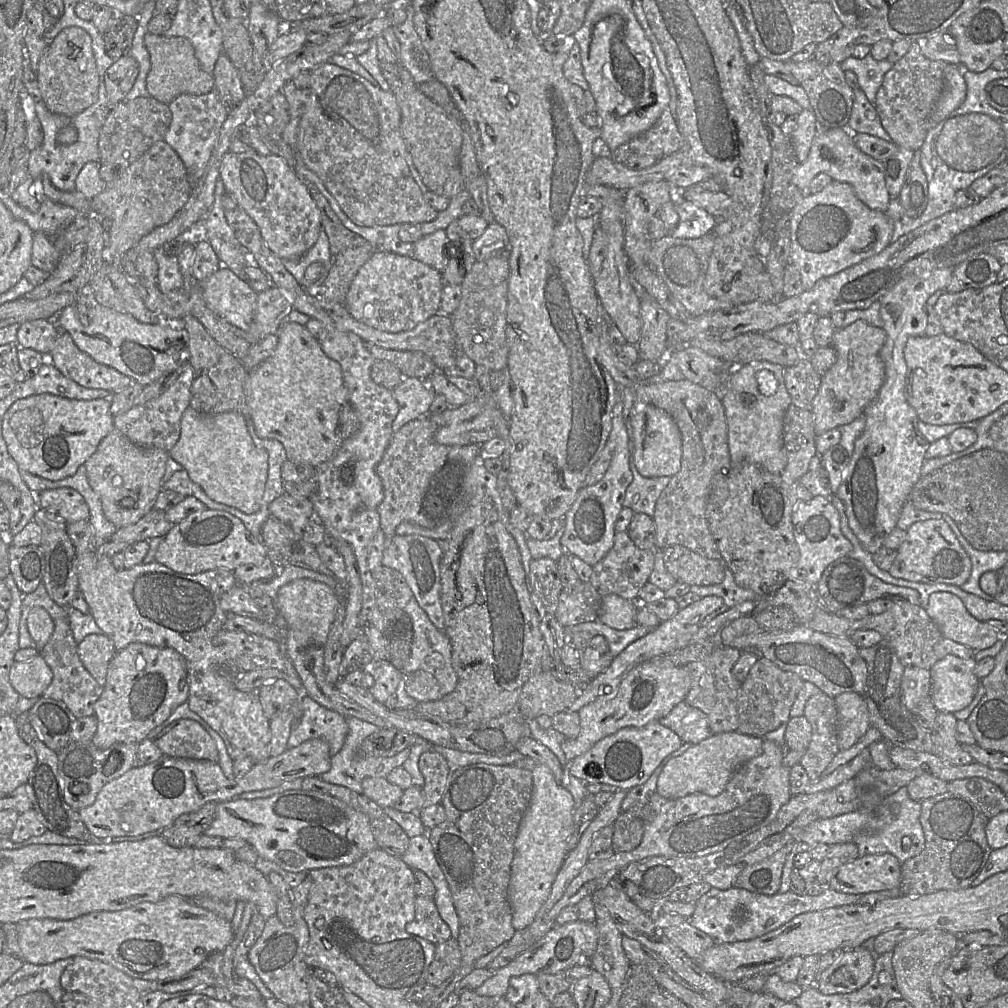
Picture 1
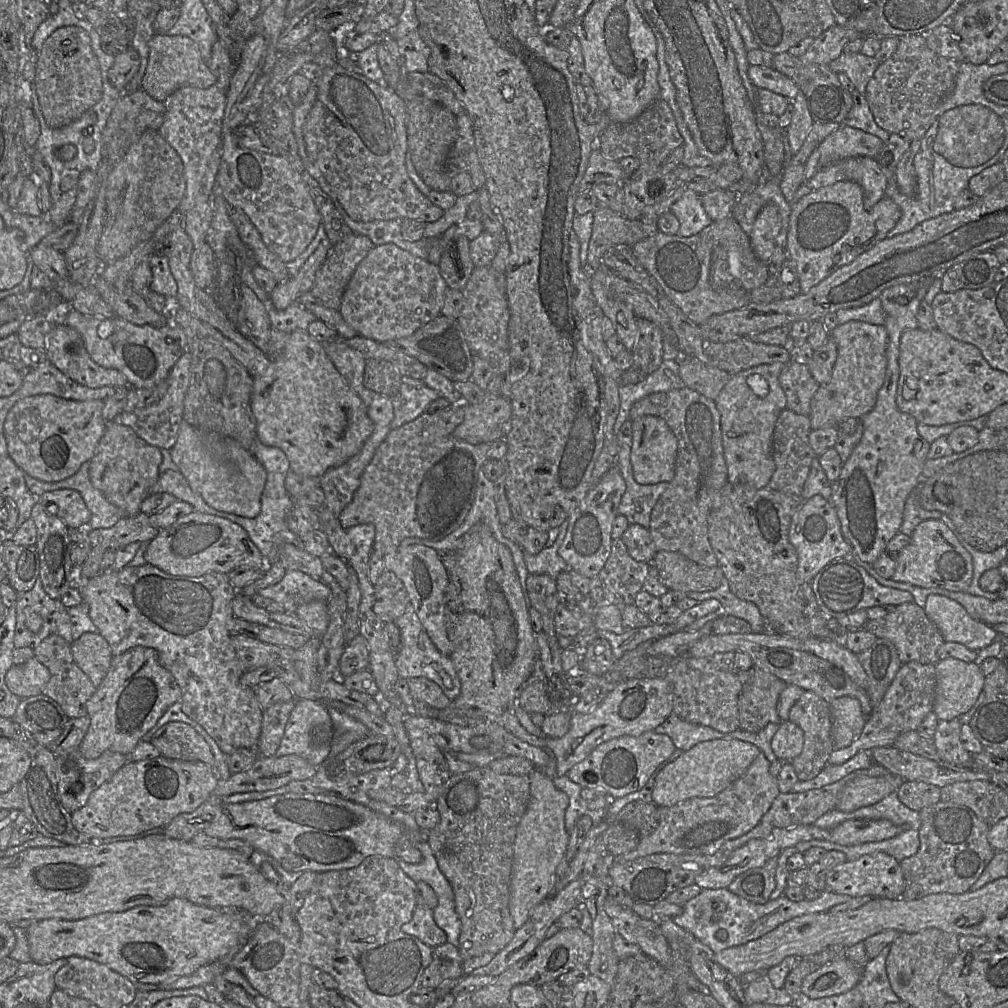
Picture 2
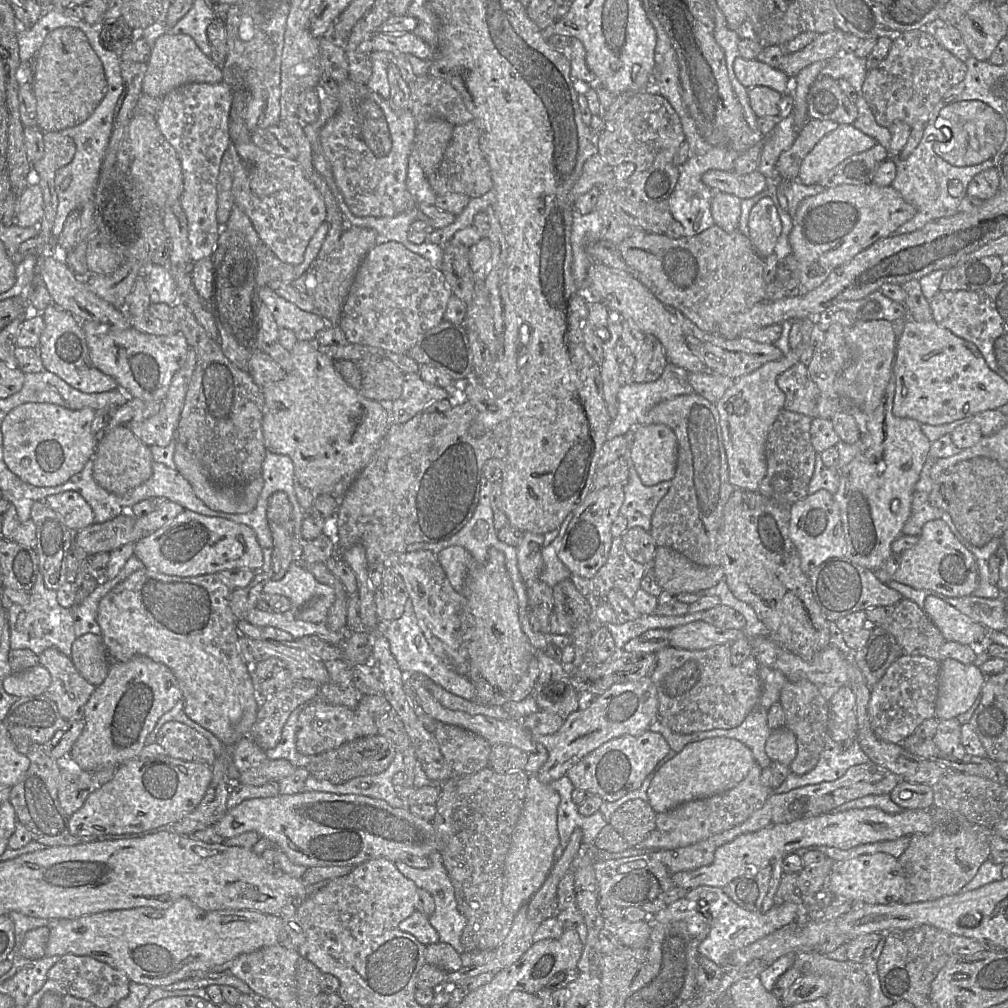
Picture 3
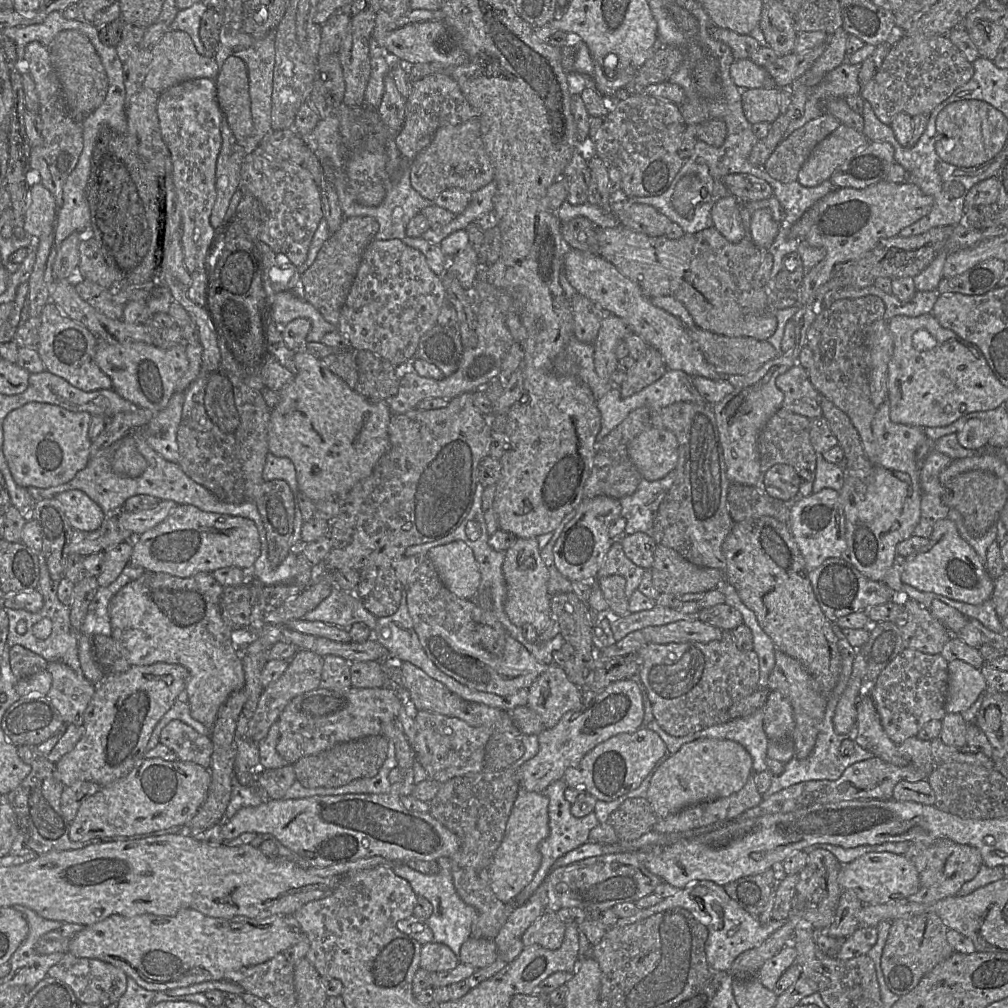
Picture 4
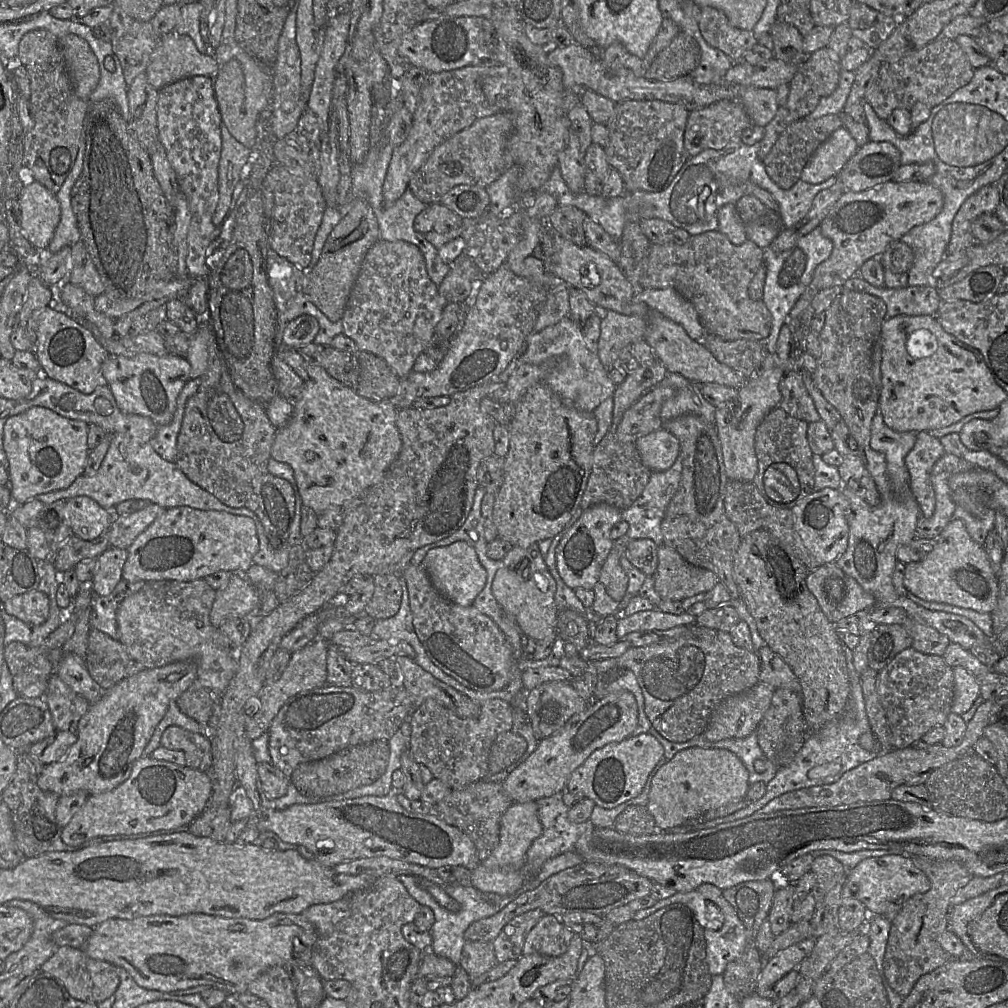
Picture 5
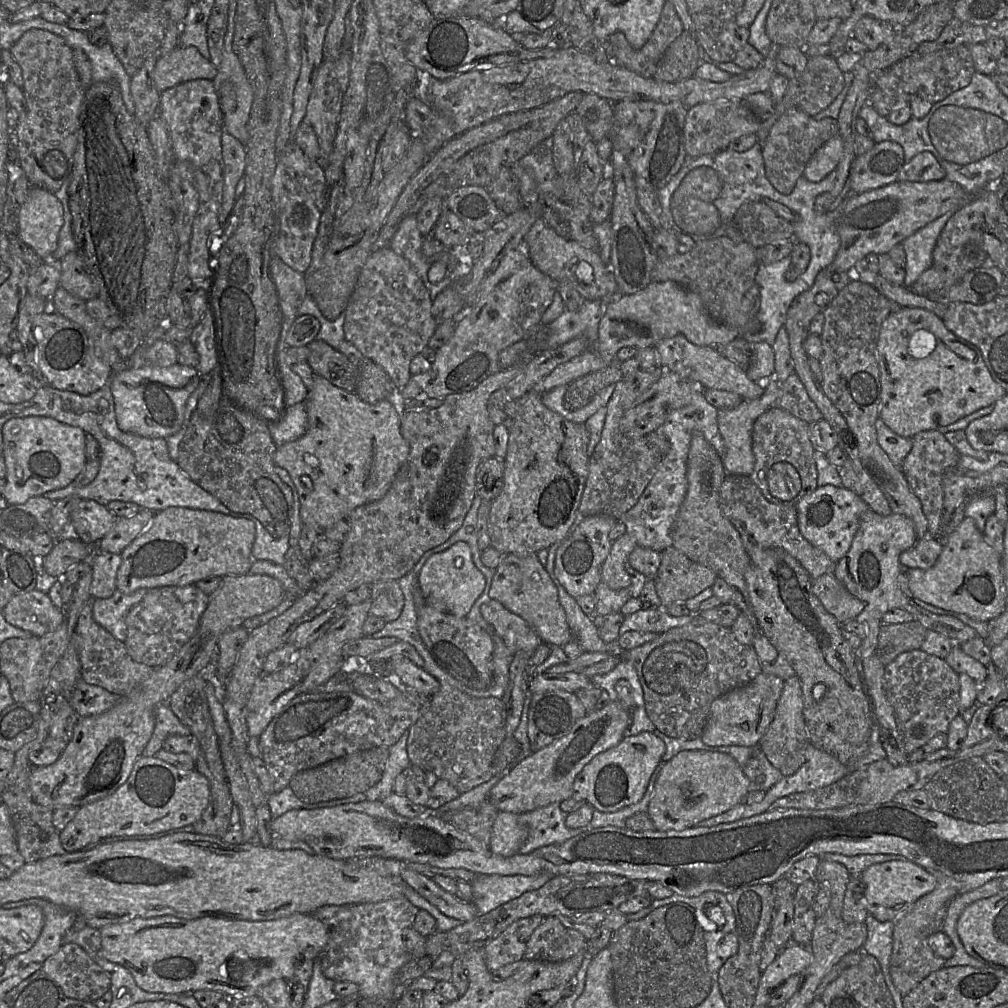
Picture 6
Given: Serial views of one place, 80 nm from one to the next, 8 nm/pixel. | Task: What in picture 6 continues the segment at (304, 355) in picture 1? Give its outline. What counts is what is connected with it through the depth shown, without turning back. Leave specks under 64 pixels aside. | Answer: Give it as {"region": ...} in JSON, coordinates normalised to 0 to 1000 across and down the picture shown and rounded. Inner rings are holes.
{"region":[[[312,370],[311,382],[300,399],[305,412],[304,428],[298,435],[275,442],[272,459],[286,467],[296,486],[301,521],[321,527],[334,517],[343,515],[355,502],[378,495],[404,456],[407,442],[398,429],[397,403],[393,394],[366,401],[358,397],[352,389],[333,384]]]}

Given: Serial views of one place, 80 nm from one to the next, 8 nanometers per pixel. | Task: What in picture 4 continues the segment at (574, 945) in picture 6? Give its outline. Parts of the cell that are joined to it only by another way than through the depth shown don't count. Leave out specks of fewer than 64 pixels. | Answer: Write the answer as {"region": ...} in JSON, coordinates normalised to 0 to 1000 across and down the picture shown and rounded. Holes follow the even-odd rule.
{"region":[[[542,904],[528,916],[518,929],[520,939],[533,937],[542,941],[556,940],[561,929],[560,917],[551,905]]]}

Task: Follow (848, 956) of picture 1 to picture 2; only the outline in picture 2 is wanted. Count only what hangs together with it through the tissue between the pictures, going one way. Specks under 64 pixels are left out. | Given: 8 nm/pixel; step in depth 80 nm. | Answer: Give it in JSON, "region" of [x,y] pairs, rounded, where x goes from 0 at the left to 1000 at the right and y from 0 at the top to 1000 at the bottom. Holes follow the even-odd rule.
{"region":[[[830,949],[802,966],[794,984],[805,991],[839,985],[853,972],[855,959],[838,949]]]}

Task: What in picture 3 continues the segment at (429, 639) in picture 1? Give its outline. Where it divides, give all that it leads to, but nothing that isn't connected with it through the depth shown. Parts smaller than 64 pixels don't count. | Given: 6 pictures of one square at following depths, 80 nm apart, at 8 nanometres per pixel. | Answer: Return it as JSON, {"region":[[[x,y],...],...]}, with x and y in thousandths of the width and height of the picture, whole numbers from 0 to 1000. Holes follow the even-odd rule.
{"region":[[[406,593],[403,597],[403,601],[401,601],[401,607],[398,612],[392,615],[376,616],[372,627],[385,634],[387,645],[397,664],[402,669],[420,669],[447,688],[456,690],[462,694],[470,694],[471,683],[466,675],[445,663],[429,646],[415,620],[411,603]]]}

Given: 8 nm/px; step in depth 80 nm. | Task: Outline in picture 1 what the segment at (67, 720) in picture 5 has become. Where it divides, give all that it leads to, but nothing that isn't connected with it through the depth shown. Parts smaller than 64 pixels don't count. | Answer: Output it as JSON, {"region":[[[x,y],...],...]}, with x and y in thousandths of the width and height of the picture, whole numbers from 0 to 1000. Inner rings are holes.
{"region":[[[57,614],[55,623],[49,636],[39,645],[39,648],[52,666],[52,675],[43,686],[42,690],[64,697],[71,708],[77,713],[90,710],[93,707],[93,698],[101,688],[102,682],[91,672],[81,659],[76,648],[76,637],[67,616]]]}

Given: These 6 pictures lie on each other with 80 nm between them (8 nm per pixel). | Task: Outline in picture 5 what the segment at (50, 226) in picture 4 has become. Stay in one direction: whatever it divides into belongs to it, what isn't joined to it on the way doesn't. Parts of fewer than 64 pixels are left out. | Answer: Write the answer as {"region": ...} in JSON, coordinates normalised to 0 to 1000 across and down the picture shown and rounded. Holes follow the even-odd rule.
{"region":[[[39,181],[26,185],[20,197],[21,227],[32,244],[47,250],[60,218],[60,203],[54,192]]]}

